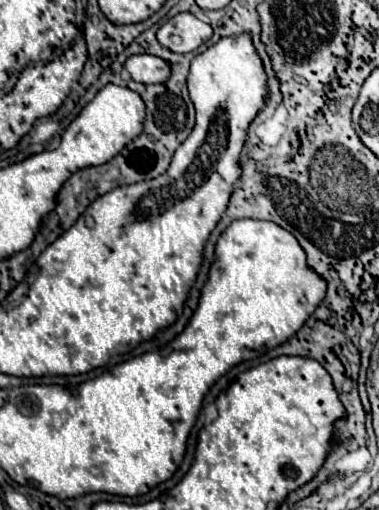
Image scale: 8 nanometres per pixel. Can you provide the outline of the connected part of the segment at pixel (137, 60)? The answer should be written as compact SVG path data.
M131 55L125 61L125 69L137 83L163 83L169 77L167 61L153 55Z

